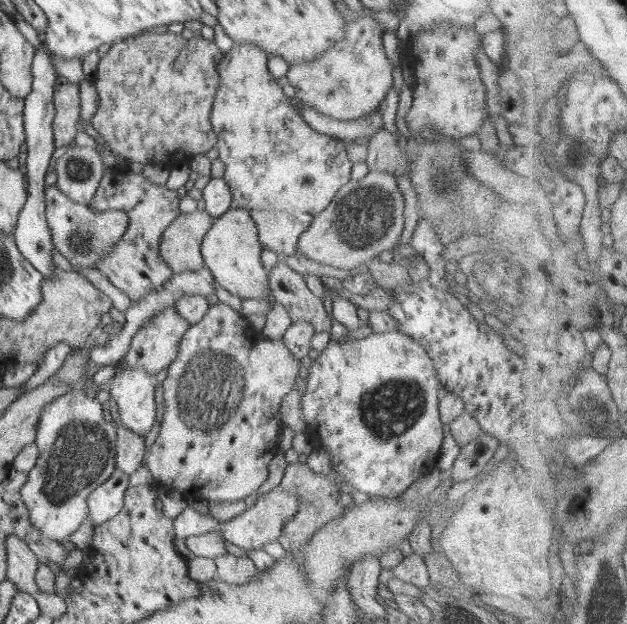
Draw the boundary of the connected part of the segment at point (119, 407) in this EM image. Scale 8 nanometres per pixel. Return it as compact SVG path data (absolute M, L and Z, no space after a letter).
M126 367L110 380L116 422L145 438L156 419L154 377L140 367Z

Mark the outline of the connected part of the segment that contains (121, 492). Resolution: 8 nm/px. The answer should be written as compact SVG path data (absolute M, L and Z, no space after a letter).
M116 469L110 478L90 492L87 499L88 519L95 525L108 522L122 509L126 490L129 488L129 475Z

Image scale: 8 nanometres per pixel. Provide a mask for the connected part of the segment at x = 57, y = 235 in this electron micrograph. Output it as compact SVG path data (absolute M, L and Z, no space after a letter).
M56 184L45 188L45 216L54 248L70 262L74 271L96 268L98 260L110 256L128 226L127 213L124 210L96 212L90 206L70 200L64 192L60 192Z

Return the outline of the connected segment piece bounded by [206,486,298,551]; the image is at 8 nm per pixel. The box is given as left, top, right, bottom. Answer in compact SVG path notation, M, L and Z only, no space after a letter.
M279 486L270 490L267 494L262 494L256 500L254 506L246 509L244 513L231 520L222 522L213 518L206 530L208 530L208 533L217 531L220 534L224 534L225 540L243 548L245 551L255 548L262 549L264 544L279 540L284 522L290 520L297 507L297 496L293 496L293 492L281 491Z

